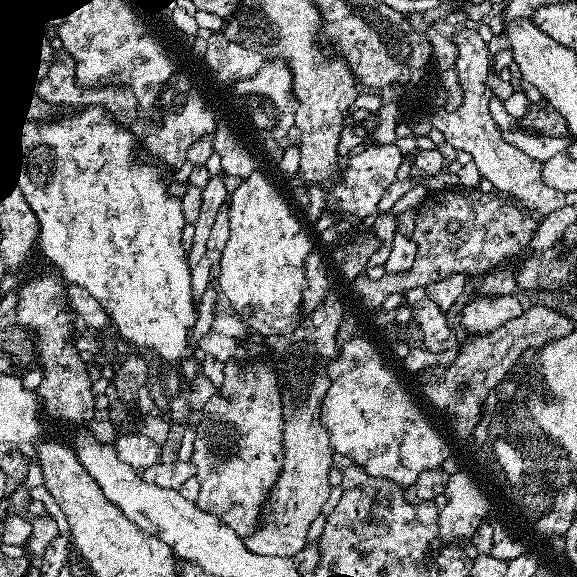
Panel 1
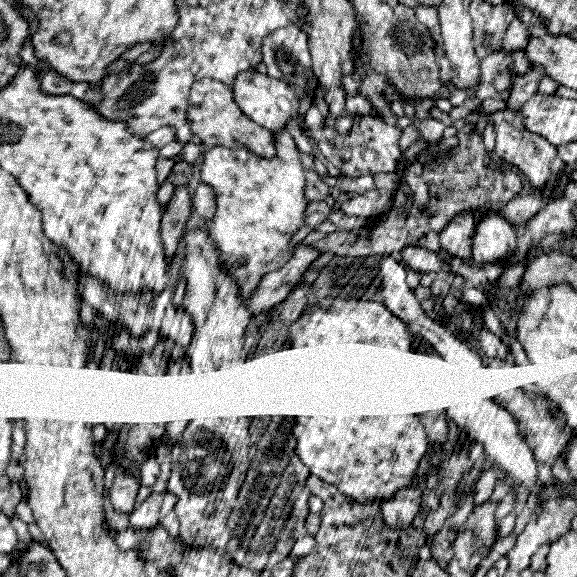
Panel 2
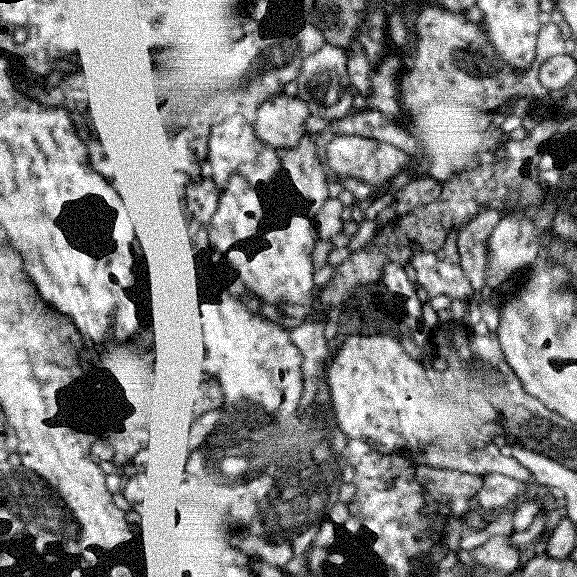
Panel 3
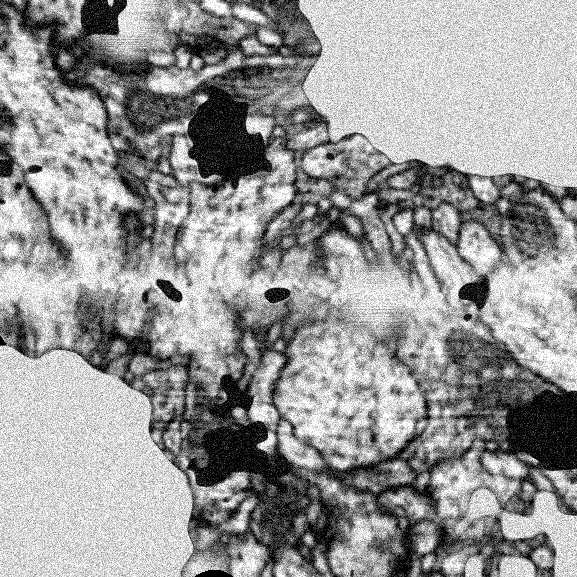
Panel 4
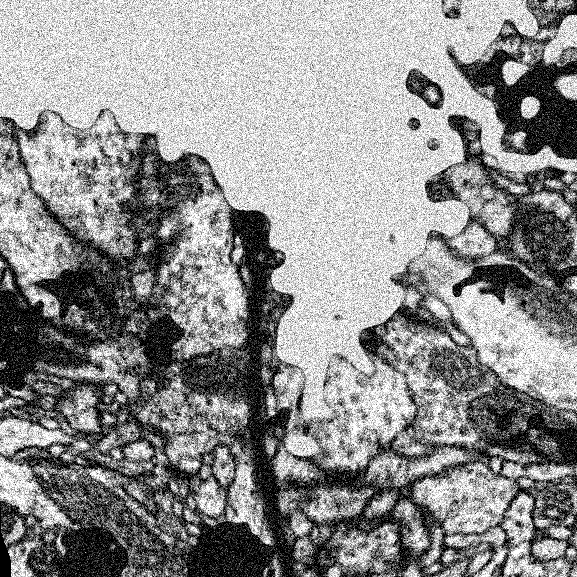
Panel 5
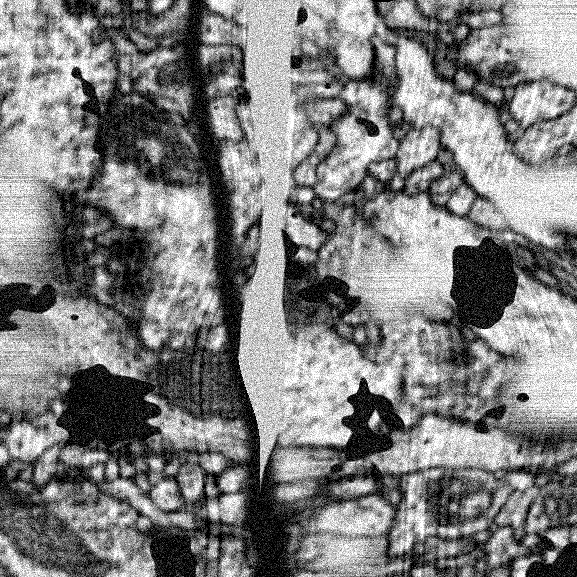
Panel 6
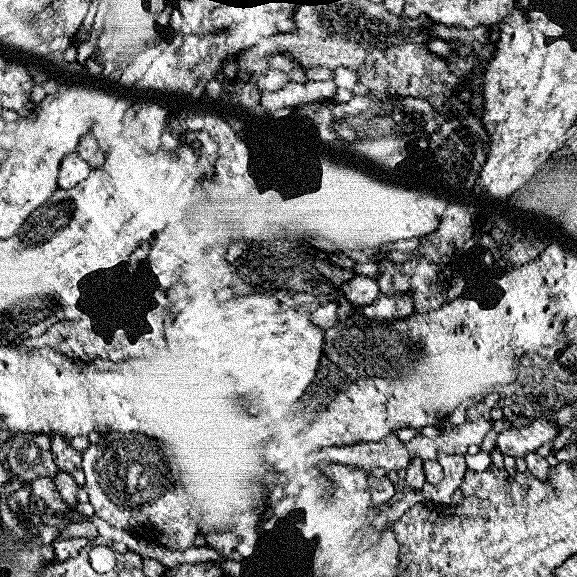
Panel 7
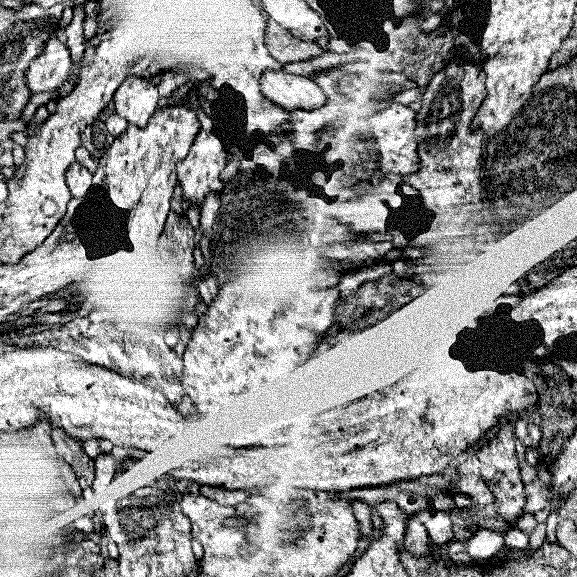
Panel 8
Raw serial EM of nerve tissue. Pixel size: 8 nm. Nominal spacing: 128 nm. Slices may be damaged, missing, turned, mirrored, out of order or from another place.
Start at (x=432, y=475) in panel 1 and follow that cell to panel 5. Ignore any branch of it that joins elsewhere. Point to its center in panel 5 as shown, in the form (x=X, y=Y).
(x=382, y=505)

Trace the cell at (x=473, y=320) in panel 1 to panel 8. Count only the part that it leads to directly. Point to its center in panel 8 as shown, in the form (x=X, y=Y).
(x=78, y=179)

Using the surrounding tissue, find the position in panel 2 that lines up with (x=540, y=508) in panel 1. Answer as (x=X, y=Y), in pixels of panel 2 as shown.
(x=554, y=480)

